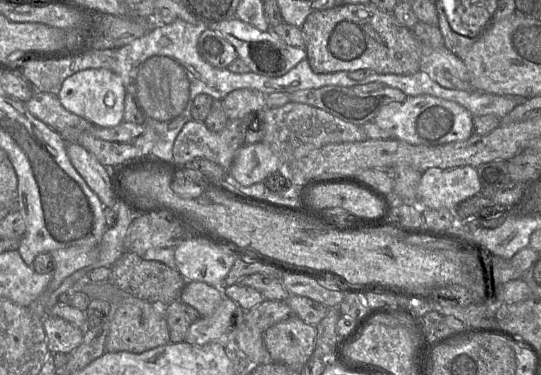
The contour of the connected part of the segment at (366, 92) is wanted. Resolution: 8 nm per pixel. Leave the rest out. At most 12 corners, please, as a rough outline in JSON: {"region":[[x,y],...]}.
{"region":[[379,82],[328,85],[290,93],[358,126],[383,106],[403,102],[401,90]]}

